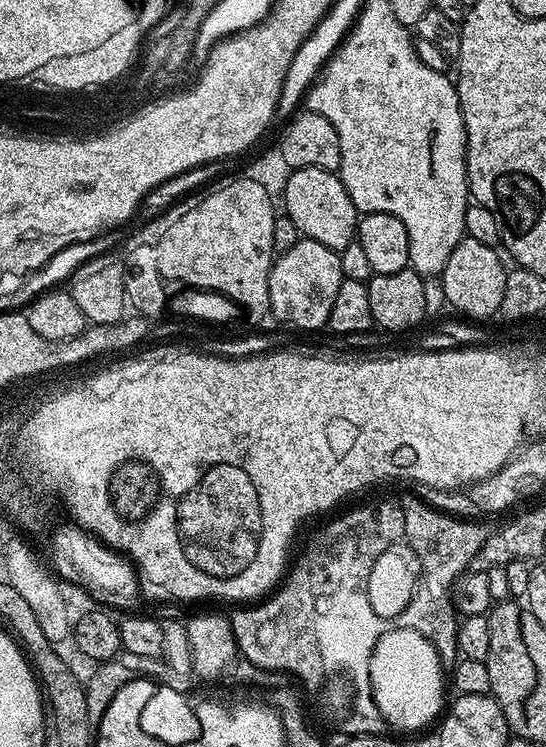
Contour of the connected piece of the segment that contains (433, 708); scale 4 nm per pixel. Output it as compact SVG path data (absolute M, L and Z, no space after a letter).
M394 626L383 631L371 652L369 678L373 703L390 728L420 730L445 707L446 672L435 645L421 629Z

